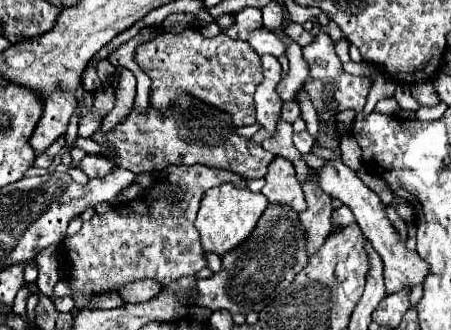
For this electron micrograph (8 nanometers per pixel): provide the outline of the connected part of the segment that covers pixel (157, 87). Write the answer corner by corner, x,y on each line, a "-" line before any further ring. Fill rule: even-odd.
183,28
183,32
163,30
135,48
135,62
153,82
149,104
155,110
167,110
179,96
189,94
227,112
235,126
255,124
253,94
263,80
263,68
259,54
247,42
233,40
225,32
207,38
197,28

